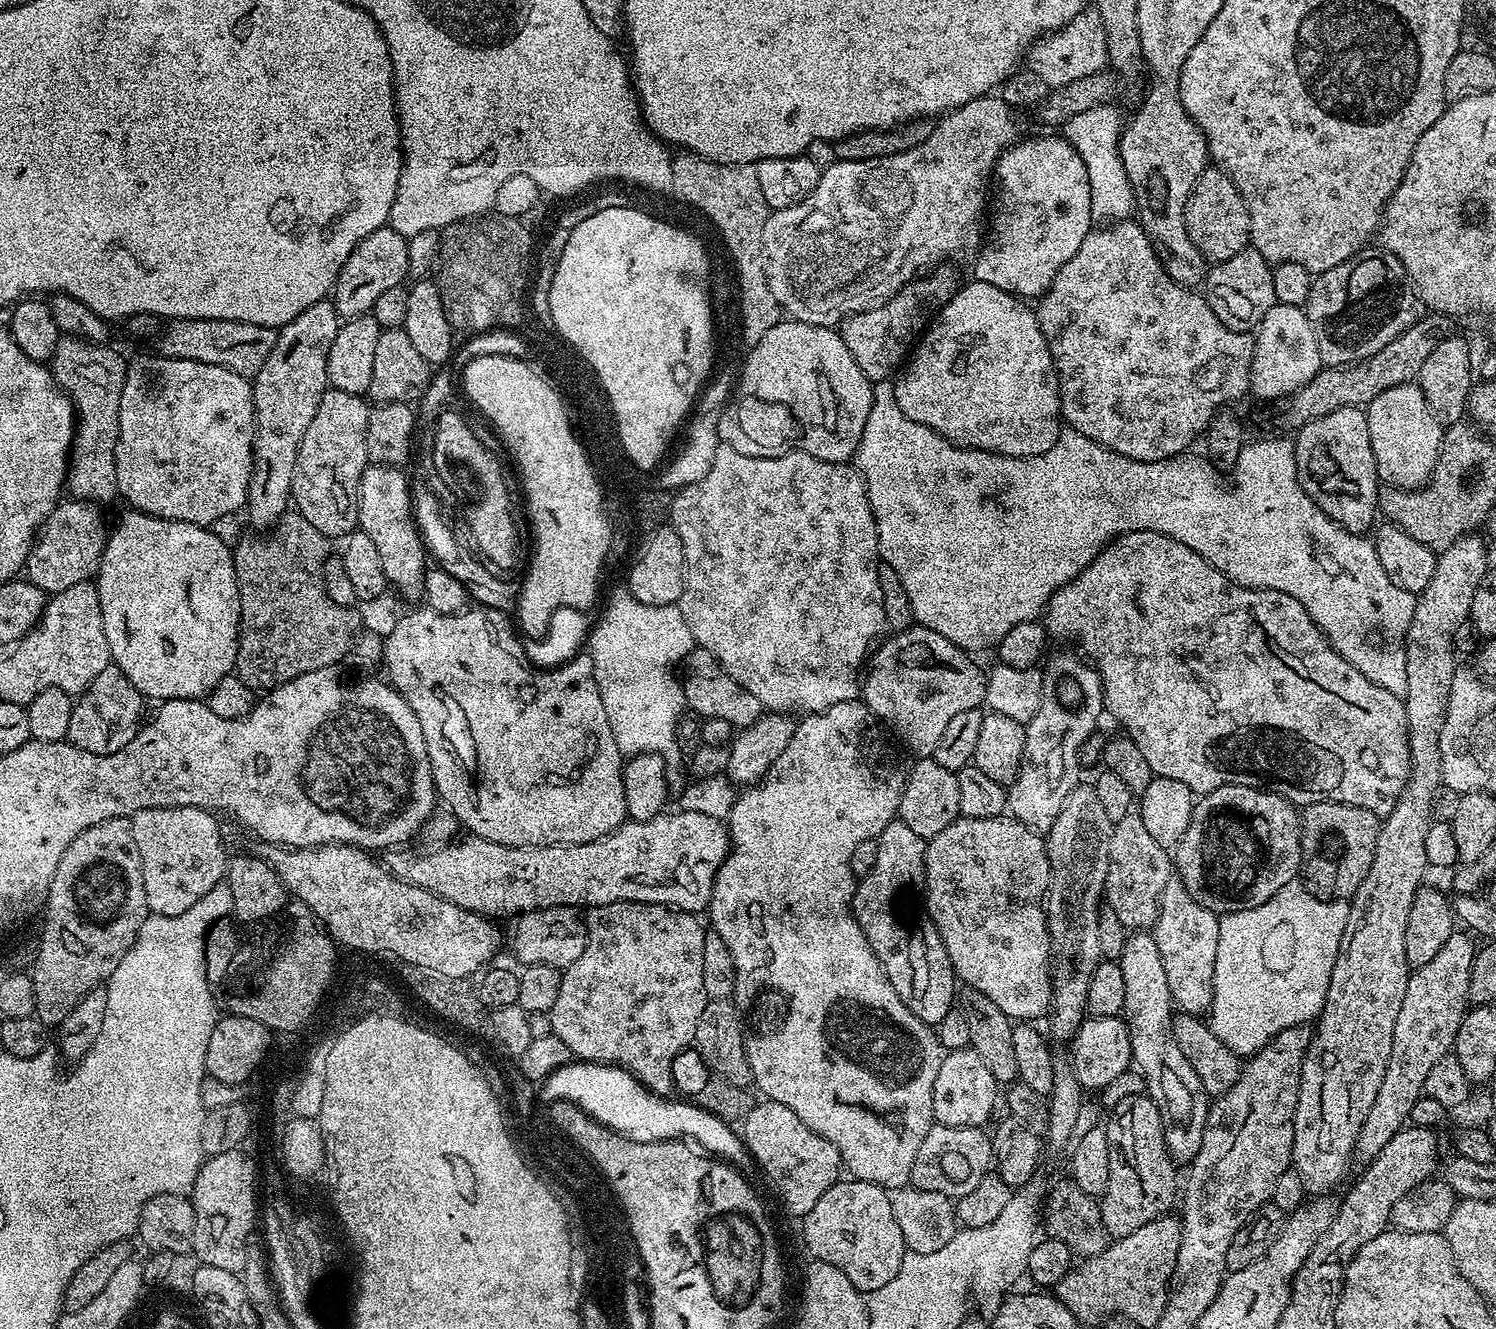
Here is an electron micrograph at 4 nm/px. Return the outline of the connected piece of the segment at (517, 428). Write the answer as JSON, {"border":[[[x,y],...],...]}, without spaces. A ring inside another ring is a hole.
{"border":[[[513,357],[474,358],[462,368],[462,392],[465,397],[468,395],[471,407],[488,420],[499,439],[508,443],[520,467],[520,476],[524,479],[524,496],[528,499],[528,516],[532,519],[532,532],[536,535],[536,549],[532,552],[528,573],[520,584],[519,604],[514,616],[520,619],[520,628],[525,632],[525,637],[537,640],[546,634],[554,610],[588,610],[588,601],[596,588],[596,567],[600,565],[604,536],[608,536],[608,532],[604,532],[604,516],[600,516],[600,496],[596,496],[596,484],[592,484],[592,476],[588,476],[588,464],[584,464],[584,456],[580,456],[580,448],[572,444],[568,424],[564,424],[560,400],[556,400],[553,392],[548,392],[545,377],[541,373],[539,376],[531,367],[531,363]]]}

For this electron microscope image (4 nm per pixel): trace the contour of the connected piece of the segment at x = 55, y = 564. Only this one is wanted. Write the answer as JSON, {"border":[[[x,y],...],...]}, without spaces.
{"border":[[[75,498],[65,499],[57,504],[55,510],[44,520],[44,525],[40,527],[40,531],[36,533],[36,538],[32,542],[26,565],[26,579],[46,594],[70,590],[70,586],[83,580],[91,581],[100,569],[102,554],[110,531],[109,525],[104,525],[104,516],[99,511],[103,512],[95,503]]]}

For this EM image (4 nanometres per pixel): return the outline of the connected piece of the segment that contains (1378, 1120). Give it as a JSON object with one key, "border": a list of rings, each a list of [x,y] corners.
{"border":[[[1453,931],[1452,936],[1446,938],[1446,946],[1438,950],[1433,960],[1409,975],[1402,1007],[1394,1021],[1394,1042],[1386,1075],[1382,1078],[1382,1086],[1378,1086],[1378,1098],[1374,1098],[1370,1114],[1366,1114],[1366,1122],[1362,1122],[1358,1130],[1354,1153],[1357,1161],[1372,1160],[1382,1146],[1409,1123],[1408,1115],[1414,1110],[1414,1102],[1425,1095],[1424,1083],[1434,1062],[1455,1049],[1458,1026],[1462,1026],[1462,1018],[1470,1007],[1470,970],[1478,951],[1475,942],[1467,931]]]}

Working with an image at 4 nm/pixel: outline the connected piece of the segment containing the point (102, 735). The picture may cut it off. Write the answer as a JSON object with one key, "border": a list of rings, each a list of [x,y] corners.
{"border":[[[109,664],[106,670],[102,670],[102,674],[98,674],[98,678],[94,678],[94,682],[90,682],[88,688],[75,697],[67,743],[81,750],[90,750],[90,754],[103,756],[122,750],[122,746],[136,737],[142,727],[145,719],[144,704],[145,697],[140,695],[134,682],[122,674],[117,664]]]}

